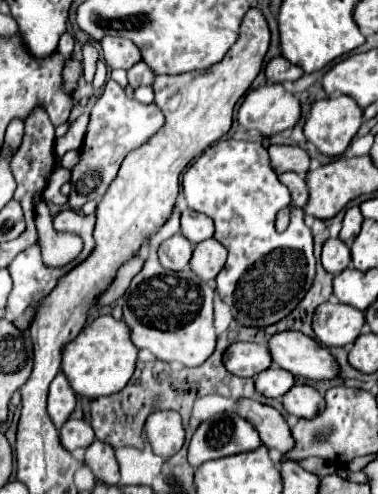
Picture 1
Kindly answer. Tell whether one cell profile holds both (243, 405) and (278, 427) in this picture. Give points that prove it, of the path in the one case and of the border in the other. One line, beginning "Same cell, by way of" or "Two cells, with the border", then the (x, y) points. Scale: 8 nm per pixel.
Same cell, by way of (263, 412)

